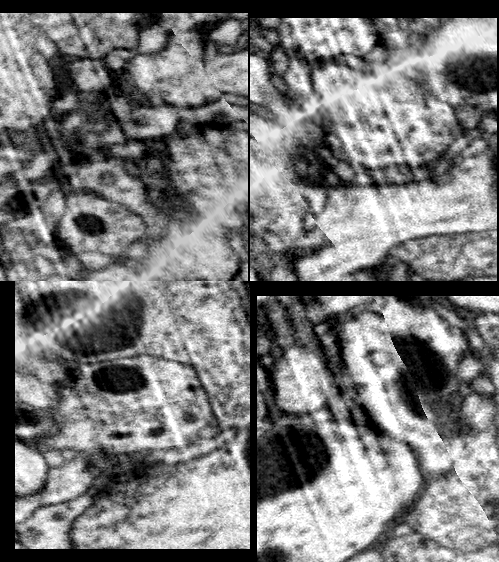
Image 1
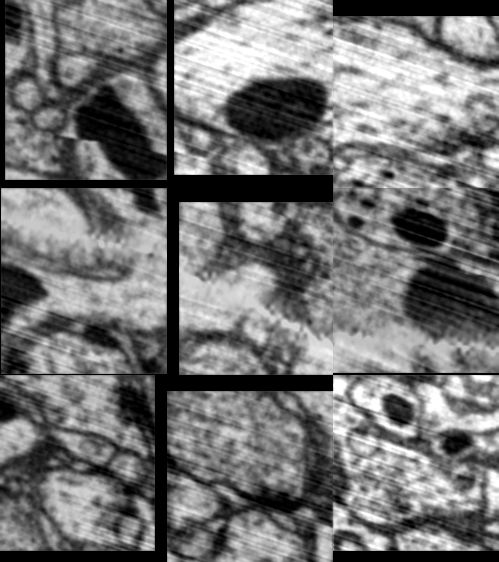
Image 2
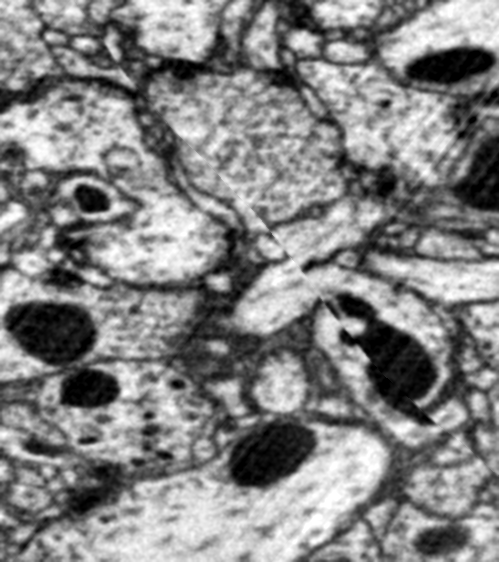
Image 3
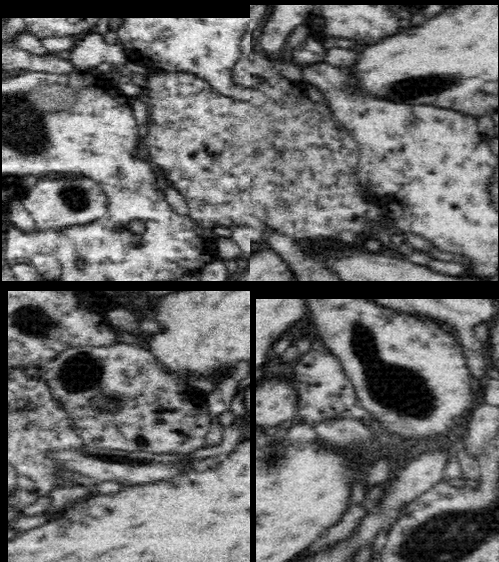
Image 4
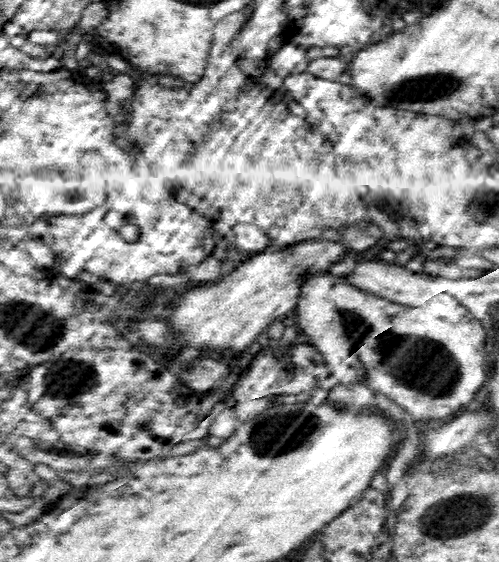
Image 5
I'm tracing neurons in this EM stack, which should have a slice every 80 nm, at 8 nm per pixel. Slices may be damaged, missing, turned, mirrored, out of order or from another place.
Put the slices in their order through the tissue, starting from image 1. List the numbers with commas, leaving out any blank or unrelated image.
1, 2, 3, 5, 4

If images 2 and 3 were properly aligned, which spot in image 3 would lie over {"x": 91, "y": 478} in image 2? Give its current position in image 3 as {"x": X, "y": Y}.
{"x": 336, "y": 26}

